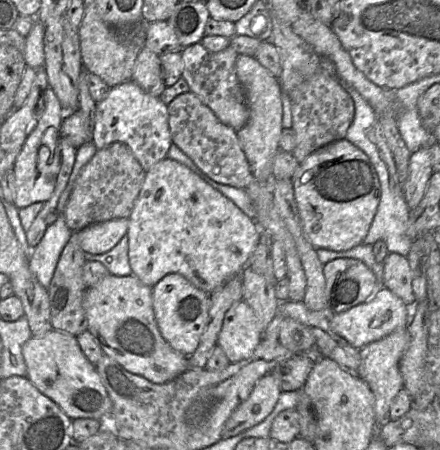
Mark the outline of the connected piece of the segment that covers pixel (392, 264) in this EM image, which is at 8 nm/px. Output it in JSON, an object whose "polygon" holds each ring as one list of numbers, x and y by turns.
{"polygon":[[388,253,383,261,383,287,398,296,408,307,417,303,412,288,412,275,407,257]]}

